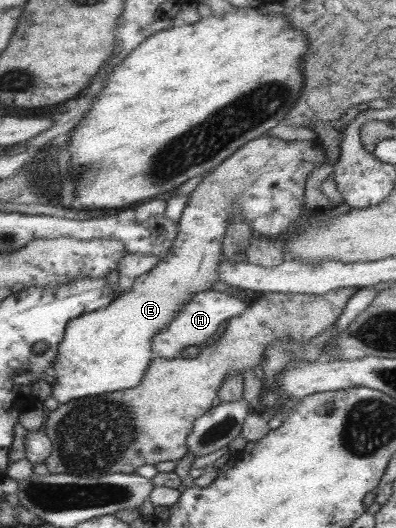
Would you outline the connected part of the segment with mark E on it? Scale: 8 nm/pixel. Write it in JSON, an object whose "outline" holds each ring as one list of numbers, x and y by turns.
{"outline":[[264,134,240,146,239,150,226,160,222,160,206,177,202,178,194,190,188,194,187,202,177,221,176,236,172,246,168,248,168,254,160,257,152,270,137,276,129,290,113,298,104,308,82,313,66,322,62,341,58,343,56,359,50,368,54,375,54,383,51,384,52,398,58,402,58,405,76,398,83,399,101,392,116,392,116,390,124,390,140,384,144,371,153,358,150,350,152,337,158,331,162,331,172,321,174,315,178,315,182,305,188,303,192,295,210,290,212,283,217,281,218,263,220,263,222,250,221,240,224,239,228,217,232,213,240,213,242,219,250,225,253,234,261,238,279,241,288,232,300,226,304,220,302,205,306,191,304,188,306,177,312,169,318,167,318,163,327,162,320,143,318,138,282,140]]}

